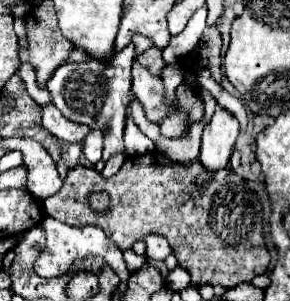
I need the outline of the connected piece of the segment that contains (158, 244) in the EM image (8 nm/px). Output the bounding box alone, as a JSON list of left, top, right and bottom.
[145,236,171,262]

